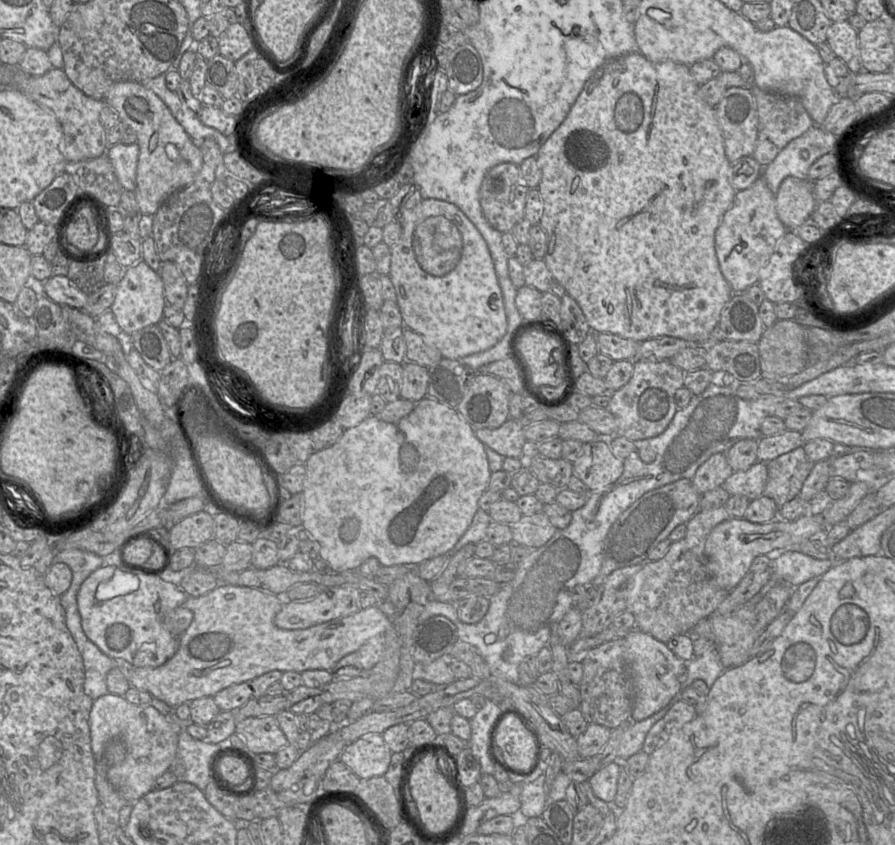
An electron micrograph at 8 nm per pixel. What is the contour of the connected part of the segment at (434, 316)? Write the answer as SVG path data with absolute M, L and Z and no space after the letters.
M423 199L402 222L402 235L396 245L391 248L391 265L389 277L395 287L397 303L404 319L404 326L419 333L424 340L435 346L444 358L461 359L462 357L479 353L496 345L507 331L507 316L503 294L495 272L487 243L468 217L454 204L438 200Z

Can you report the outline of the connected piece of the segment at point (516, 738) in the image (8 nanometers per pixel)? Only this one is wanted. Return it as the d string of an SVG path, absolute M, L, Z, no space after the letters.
M509 715L503 720L496 741L509 765L521 769L530 767L535 756L535 740L519 717Z

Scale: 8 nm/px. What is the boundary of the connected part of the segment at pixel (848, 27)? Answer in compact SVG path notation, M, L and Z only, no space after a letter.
M848 21L833 22L830 26L826 42L836 57L841 58L851 73L862 69L858 47L858 31Z

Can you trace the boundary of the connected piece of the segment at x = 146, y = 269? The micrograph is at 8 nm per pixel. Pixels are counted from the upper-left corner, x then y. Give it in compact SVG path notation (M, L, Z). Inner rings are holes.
M141 259L124 270L110 309L119 326L126 333L133 334L146 326L158 324L164 317L166 304L164 286L159 273Z

